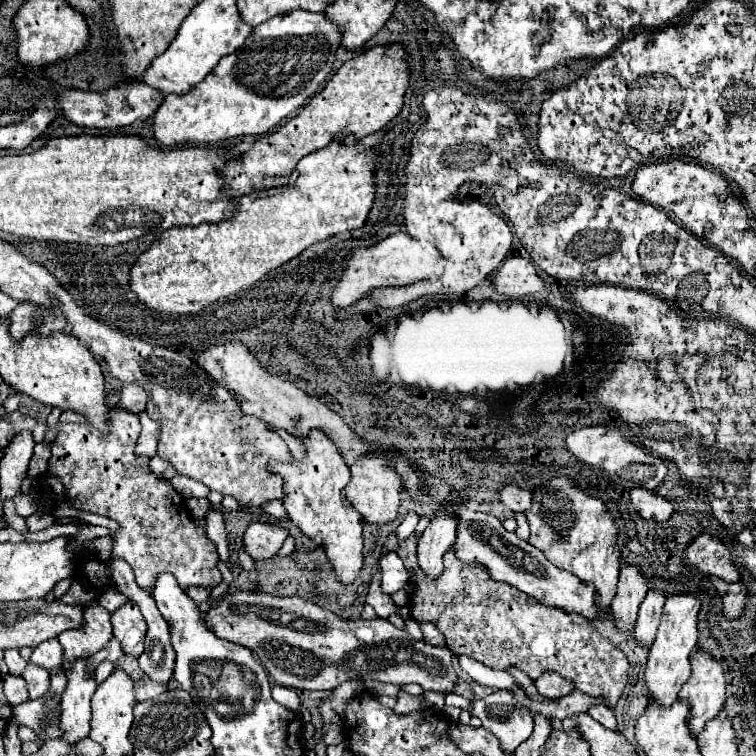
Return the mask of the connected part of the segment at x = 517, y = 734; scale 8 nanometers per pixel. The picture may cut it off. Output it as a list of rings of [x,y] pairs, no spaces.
[[[495,691],[471,705],[471,715],[479,717],[483,727],[499,739],[505,753],[515,753],[533,733],[533,715],[515,701],[509,691]]]

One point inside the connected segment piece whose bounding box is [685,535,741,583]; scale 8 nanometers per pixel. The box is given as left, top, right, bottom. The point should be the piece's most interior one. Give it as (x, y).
(706, 553)

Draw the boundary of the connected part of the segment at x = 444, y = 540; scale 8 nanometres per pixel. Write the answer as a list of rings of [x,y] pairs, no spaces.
[[[445,507],[441,513],[433,515],[429,527],[423,531],[417,543],[419,569],[431,579],[437,579],[443,573],[443,555],[453,545],[457,531],[455,513],[455,507]]]

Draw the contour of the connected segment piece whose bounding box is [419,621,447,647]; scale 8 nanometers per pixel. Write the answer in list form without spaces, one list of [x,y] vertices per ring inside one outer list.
[[[419,621],[419,629],[423,631],[425,635],[425,643],[431,643],[431,645],[439,645],[439,647],[447,647],[445,643],[445,635],[433,625],[433,623],[427,623],[427,621]]]

